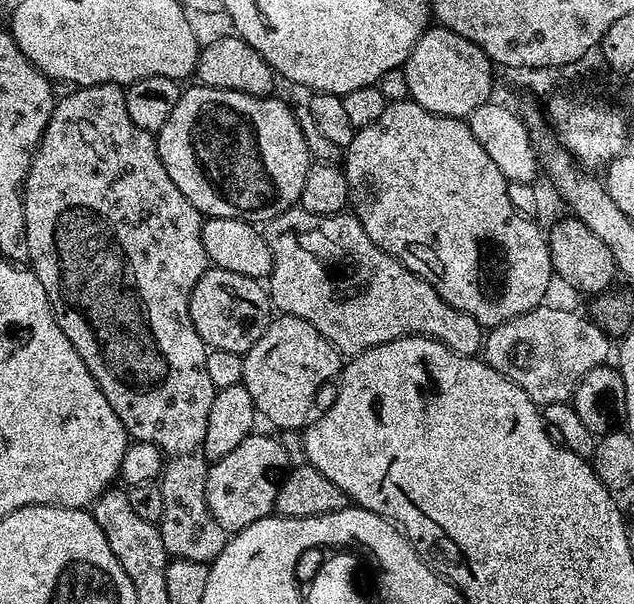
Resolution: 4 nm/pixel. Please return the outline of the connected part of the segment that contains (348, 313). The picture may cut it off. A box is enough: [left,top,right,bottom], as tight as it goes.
[266,208,485,356]

